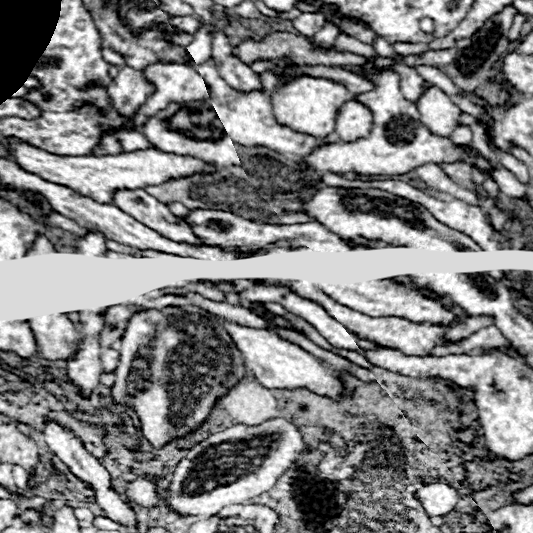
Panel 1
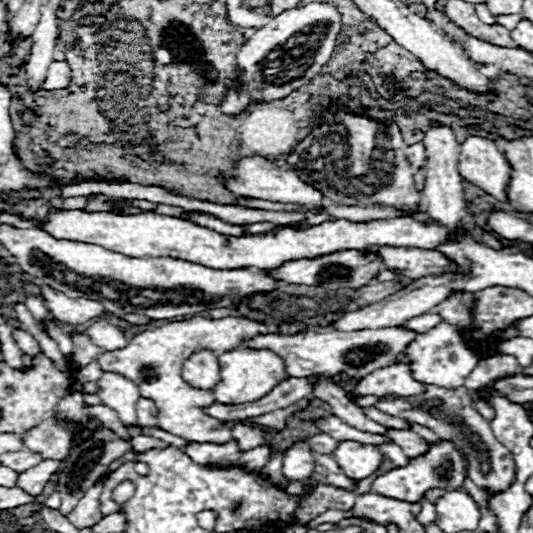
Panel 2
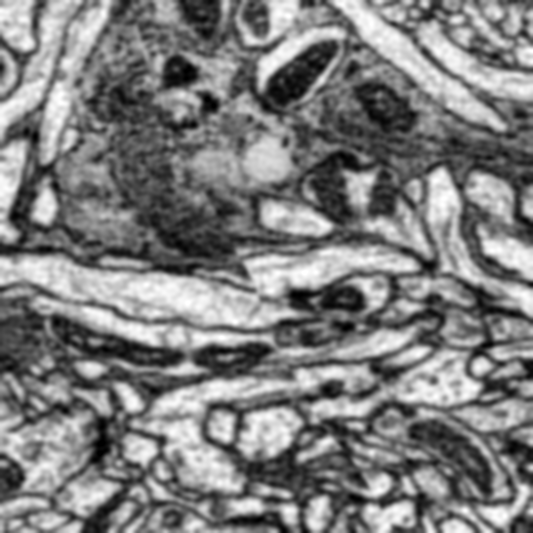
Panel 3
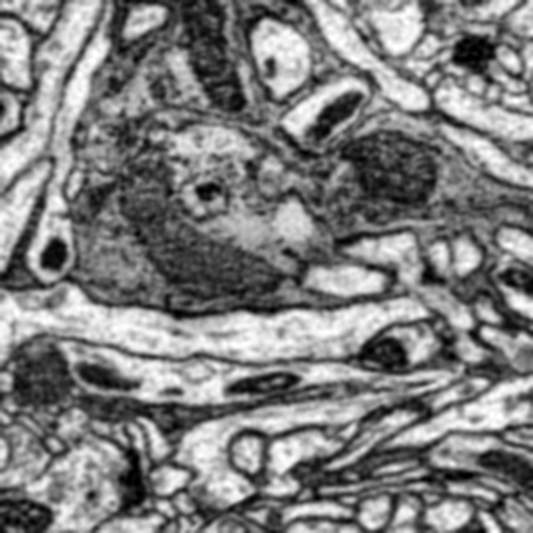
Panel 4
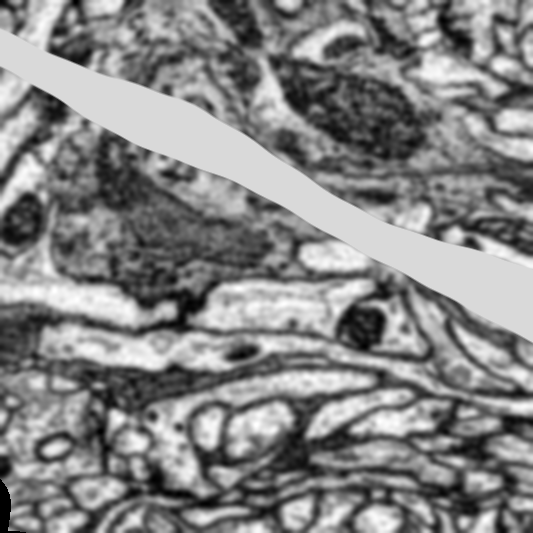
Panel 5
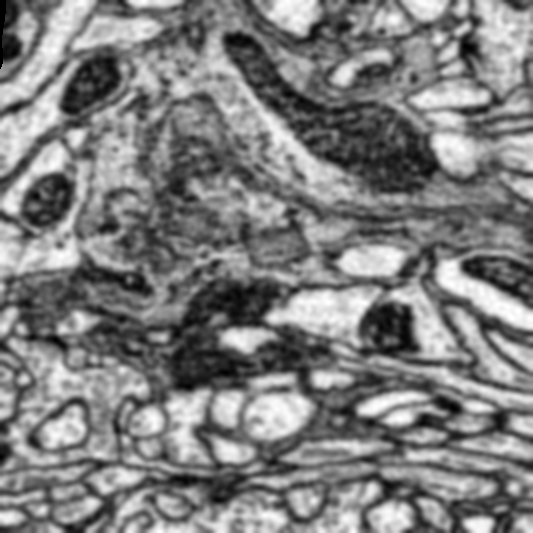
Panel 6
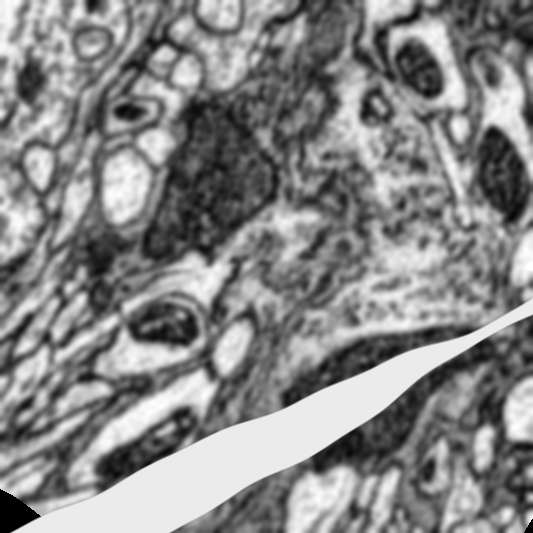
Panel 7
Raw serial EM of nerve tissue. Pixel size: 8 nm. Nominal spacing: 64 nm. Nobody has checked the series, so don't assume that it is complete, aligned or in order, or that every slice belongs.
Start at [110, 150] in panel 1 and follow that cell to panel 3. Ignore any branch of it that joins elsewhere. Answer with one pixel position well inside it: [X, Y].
[460, 330]

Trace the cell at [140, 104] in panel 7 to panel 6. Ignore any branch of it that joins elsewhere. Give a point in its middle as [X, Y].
[227, 451]

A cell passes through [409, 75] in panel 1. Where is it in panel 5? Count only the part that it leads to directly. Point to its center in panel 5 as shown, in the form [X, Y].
[137, 467]

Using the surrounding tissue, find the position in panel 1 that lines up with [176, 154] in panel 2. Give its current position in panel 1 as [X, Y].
[346, 400]

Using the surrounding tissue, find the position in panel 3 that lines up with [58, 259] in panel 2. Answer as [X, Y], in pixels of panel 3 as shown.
[75, 322]

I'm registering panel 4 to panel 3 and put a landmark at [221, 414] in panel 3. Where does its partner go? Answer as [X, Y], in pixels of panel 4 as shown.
[245, 446]

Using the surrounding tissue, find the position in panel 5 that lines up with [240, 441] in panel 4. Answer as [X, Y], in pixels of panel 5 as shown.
[198, 418]

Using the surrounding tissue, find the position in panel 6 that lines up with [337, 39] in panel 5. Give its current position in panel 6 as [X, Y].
[358, 71]

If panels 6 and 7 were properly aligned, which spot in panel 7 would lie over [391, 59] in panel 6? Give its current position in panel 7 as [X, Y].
[431, 484]

